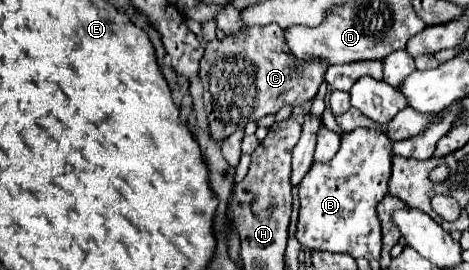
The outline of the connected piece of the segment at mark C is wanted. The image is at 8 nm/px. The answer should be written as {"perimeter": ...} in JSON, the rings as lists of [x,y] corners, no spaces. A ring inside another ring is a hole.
{"perimeter":[[[278,25],[248,27],[242,35],[210,41],[200,59],[200,81],[204,85],[204,105],[212,139],[220,143],[250,121],[274,115],[286,105],[296,107],[314,99],[324,81],[326,65],[326,59],[294,59],[284,29]]]}

